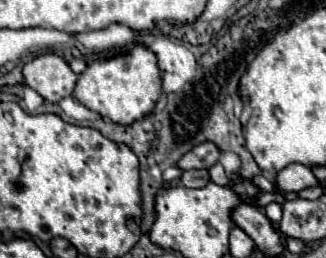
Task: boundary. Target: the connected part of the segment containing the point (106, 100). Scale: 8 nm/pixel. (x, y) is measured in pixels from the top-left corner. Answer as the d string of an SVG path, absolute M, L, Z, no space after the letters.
M134 46L134 50L128 56L94 60L78 76L74 86L74 98L80 104L118 124L132 124L144 118L156 106L160 94L162 86L156 56L146 46Z

